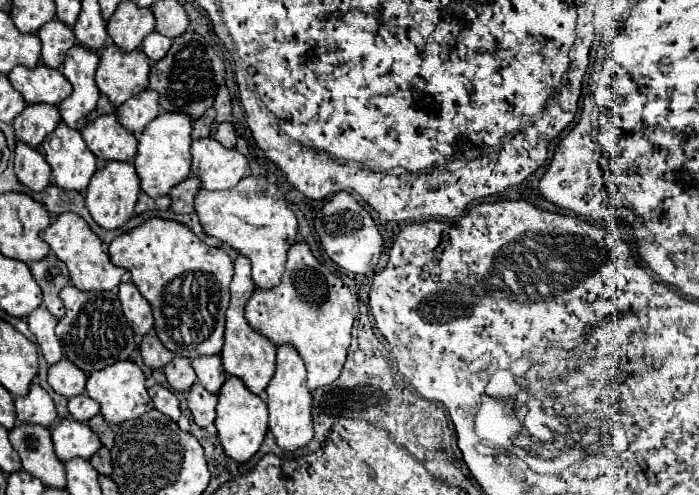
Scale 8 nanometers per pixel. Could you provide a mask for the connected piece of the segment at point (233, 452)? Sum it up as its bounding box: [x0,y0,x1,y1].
[214,376,268,462]

